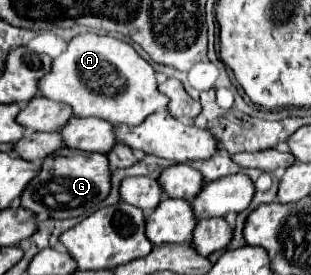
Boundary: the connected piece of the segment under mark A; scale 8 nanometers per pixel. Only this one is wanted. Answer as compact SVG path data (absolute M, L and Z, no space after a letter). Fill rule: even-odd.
M82 33L68 41L66 51L52 61L52 71L40 79L38 93L68 103L76 117L100 117L114 125L140 125L148 115L168 105L168 97L158 91L152 65L132 45L96 33Z

